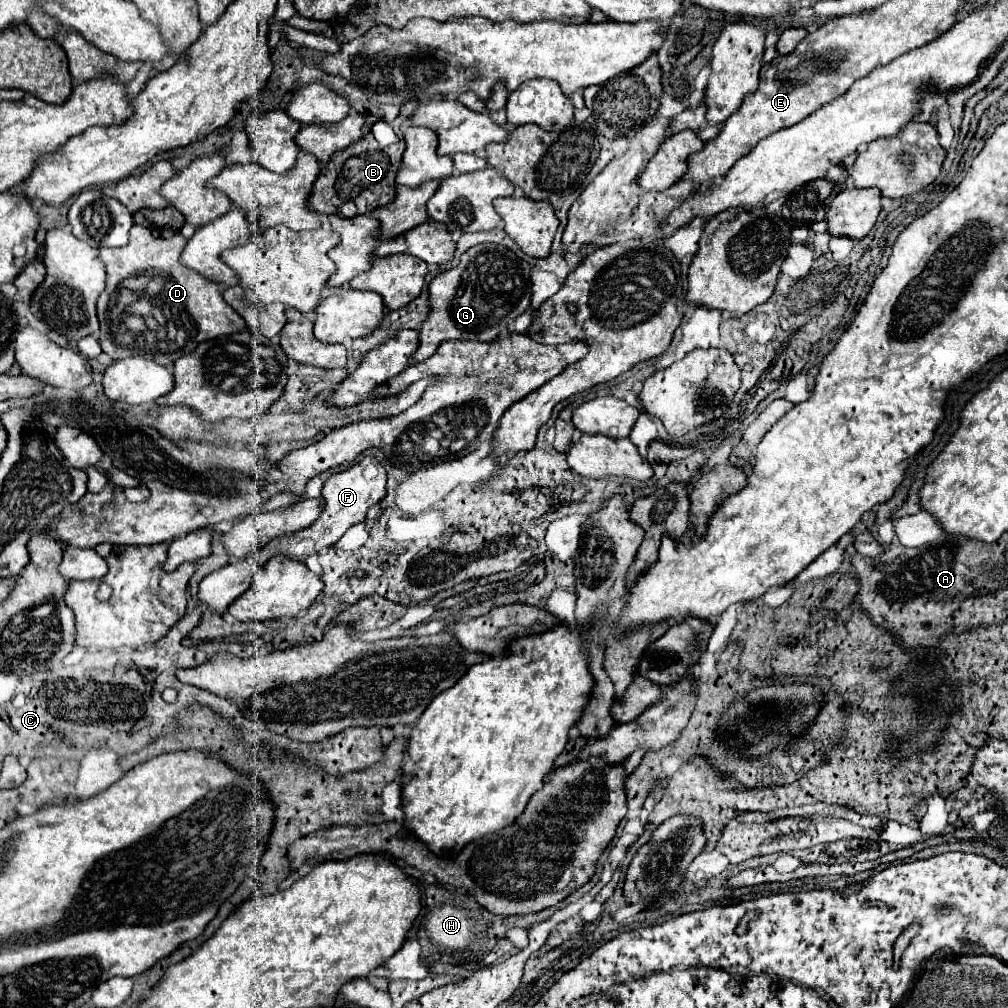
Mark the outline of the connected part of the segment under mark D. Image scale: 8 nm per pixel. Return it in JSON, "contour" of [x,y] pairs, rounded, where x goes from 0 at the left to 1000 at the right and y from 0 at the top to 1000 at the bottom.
{"contour":[[[132,224],[126,244],[98,248],[98,254],[106,266],[106,284],[96,298],[96,312],[100,319],[98,339],[102,349],[112,357],[140,353],[162,363],[170,363],[176,355],[195,345],[197,339],[237,329],[243,323],[243,317],[221,298],[219,284],[215,280],[178,260],[184,240],[186,238],[178,230],[172,236],[160,238],[150,232],[149,226]]]}

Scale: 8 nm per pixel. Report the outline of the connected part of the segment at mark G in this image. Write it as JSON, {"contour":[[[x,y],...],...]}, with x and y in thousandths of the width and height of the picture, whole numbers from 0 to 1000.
{"contour":[[[497,242],[469,244],[457,252],[455,264],[432,274],[426,282],[428,312],[418,323],[412,357],[422,357],[441,337],[487,339],[527,302],[527,264]]]}

